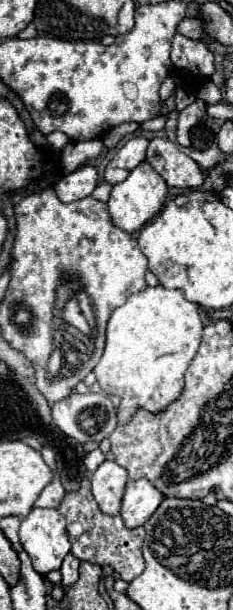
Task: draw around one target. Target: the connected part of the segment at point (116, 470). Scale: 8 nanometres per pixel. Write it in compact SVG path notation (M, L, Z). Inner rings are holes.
M105 461L91 477L93 497L99 503L101 511L107 515L117 515L127 483L127 471L115 461Z

